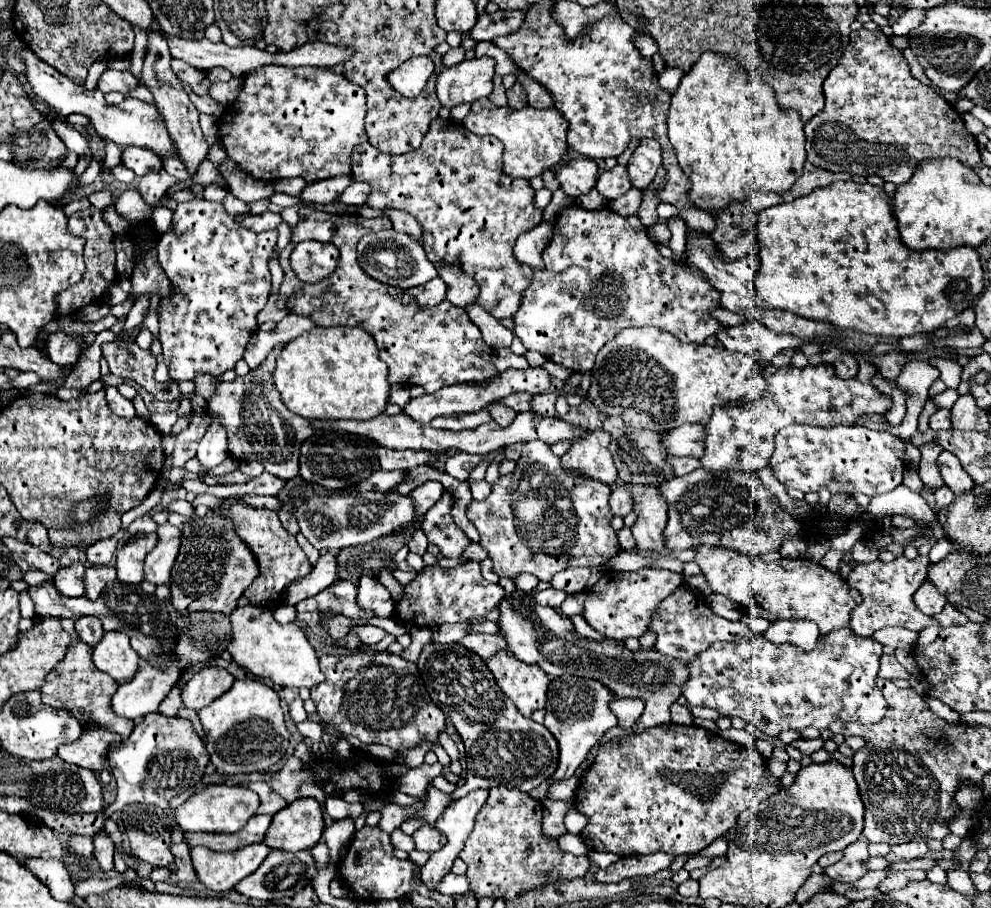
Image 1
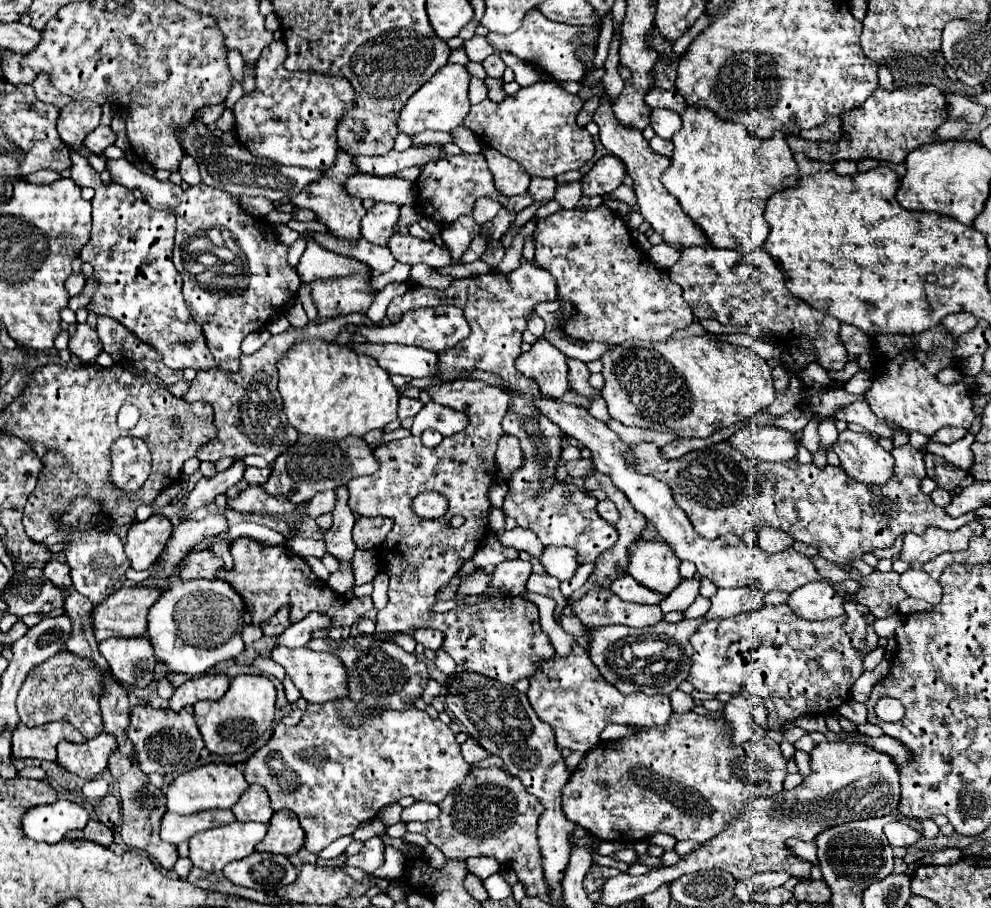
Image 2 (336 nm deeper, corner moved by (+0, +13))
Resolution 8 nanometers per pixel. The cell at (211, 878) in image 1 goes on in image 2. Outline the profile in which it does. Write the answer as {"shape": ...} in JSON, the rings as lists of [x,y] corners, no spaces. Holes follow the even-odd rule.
{"shape":[[[231,822],[225,826],[199,832],[189,840],[189,858],[201,870],[223,870],[229,862],[235,862],[253,854],[255,846],[265,838],[265,832],[267,832],[267,826],[259,822]]]}

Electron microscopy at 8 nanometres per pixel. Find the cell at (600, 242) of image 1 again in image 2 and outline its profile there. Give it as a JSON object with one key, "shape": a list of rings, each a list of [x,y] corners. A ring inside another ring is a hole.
{"shape":[[[607,206],[595,210],[559,210],[547,218],[541,218],[533,234],[535,260],[553,274],[557,282],[558,300],[575,304],[577,314],[565,324],[565,332],[579,342],[607,342],[617,344],[623,340],[651,340],[665,342],[675,330],[693,322],[689,304],[683,300],[683,290],[669,280],[665,270],[659,270],[649,260],[647,252],[639,250],[623,218],[611,212]]]}

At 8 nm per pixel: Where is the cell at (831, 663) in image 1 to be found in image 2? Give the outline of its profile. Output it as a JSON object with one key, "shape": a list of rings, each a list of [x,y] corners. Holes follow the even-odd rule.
{"shape":[[[847,600],[845,614],[829,620],[803,620],[791,612],[787,604],[779,606],[763,606],[753,612],[741,612],[739,616],[731,616],[725,620],[707,620],[697,632],[689,638],[693,646],[691,670],[687,680],[695,686],[695,690],[719,694],[755,694],[763,698],[763,706],[767,708],[767,726],[769,730],[779,730],[785,720],[793,722],[803,714],[823,714],[827,710],[837,710],[851,692],[853,682],[863,672],[863,658],[877,648],[879,636],[873,630],[875,616],[871,616],[869,608]]]}

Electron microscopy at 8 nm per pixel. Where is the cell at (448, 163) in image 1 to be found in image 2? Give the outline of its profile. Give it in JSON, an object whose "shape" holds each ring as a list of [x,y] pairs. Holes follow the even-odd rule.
{"shape":[[[459,154],[459,156],[445,156],[437,162],[431,162],[425,166],[421,176],[417,178],[417,204],[423,212],[423,216],[433,218],[439,224],[451,224],[457,220],[461,214],[467,214],[473,208],[473,202],[479,196],[487,196],[493,200],[499,200],[501,206],[507,212],[521,212],[523,208],[533,204],[533,198],[529,194],[519,194],[519,196],[503,196],[491,178],[491,172],[487,168],[485,156],[483,154]]]}

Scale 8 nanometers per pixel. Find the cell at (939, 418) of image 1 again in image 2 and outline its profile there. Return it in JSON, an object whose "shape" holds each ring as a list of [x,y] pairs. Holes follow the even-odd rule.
{"shape":[[[947,426],[947,428],[941,428],[939,432],[935,432],[935,436],[931,436],[929,440],[931,442],[939,442],[939,444],[953,444],[953,442],[961,440],[965,434],[967,434],[965,428],[951,428],[951,426]]]}

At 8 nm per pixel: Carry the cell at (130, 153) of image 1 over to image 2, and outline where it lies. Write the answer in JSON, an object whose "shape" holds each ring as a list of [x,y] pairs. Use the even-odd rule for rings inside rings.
{"shape":[[[97,126],[87,138],[85,138],[85,144],[87,144],[87,148],[91,150],[91,152],[95,152],[95,154],[103,154],[103,150],[107,148],[107,146],[111,146],[113,142],[115,142],[115,134],[113,134],[113,130],[109,128],[109,126]]]}

